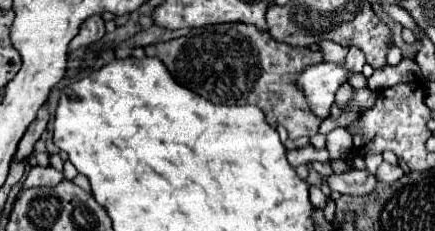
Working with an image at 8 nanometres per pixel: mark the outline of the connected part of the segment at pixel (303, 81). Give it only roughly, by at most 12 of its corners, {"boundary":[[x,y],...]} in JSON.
{"boundary":[[349,47],[345,63],[311,65],[297,77],[317,117],[329,117],[339,85],[366,58]]}

